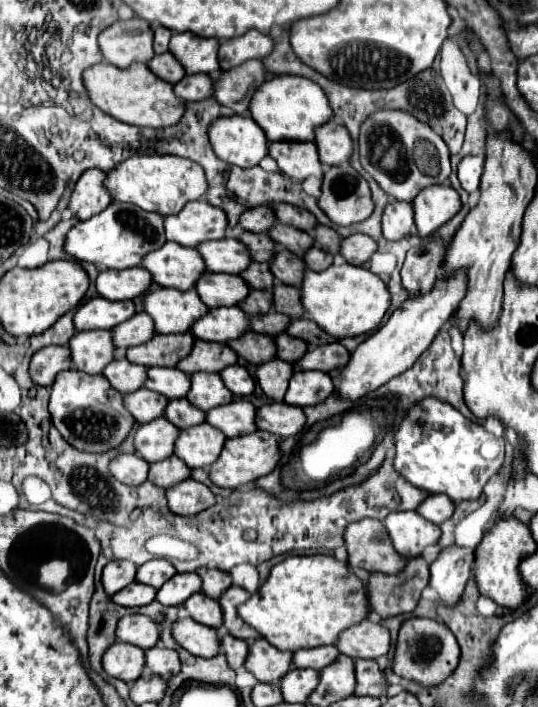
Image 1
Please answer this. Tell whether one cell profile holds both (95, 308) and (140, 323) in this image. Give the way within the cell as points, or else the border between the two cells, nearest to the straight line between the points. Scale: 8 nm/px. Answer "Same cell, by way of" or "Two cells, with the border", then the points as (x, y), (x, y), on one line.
Two cells, with the border (111, 330), (137, 313)

